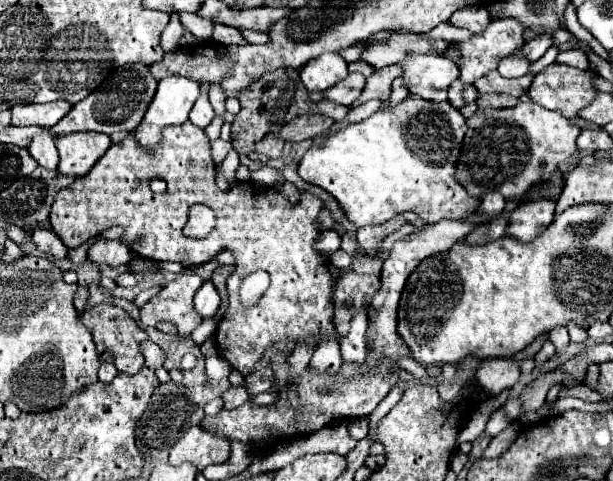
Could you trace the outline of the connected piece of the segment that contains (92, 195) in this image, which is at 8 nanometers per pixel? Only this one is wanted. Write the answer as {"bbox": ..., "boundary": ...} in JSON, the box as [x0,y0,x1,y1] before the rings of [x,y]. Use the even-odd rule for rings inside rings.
{"bbox":[50,121,334,375],"boundary":[[[190,121],[164,127],[162,141],[154,149],[142,147],[136,133],[128,133],[120,143],[110,145],[90,173],[74,179],[56,195],[50,223],[68,249],[86,243],[112,225],[124,225],[124,243],[146,259],[174,261],[190,267],[214,259],[220,251],[232,251],[236,271],[230,275],[230,303],[216,329],[216,347],[220,357],[246,375],[262,357],[264,349],[276,341],[300,341],[308,333],[320,339],[324,331],[334,333],[334,277],[330,257],[314,249],[322,233],[318,215],[324,203],[308,191],[300,191],[300,199],[292,203],[278,189],[252,181],[234,183],[228,191],[218,189],[210,145],[206,133]],[[152,179],[166,181],[166,193],[156,195],[150,191]],[[196,203],[210,205],[218,221],[204,239],[180,235],[180,225],[186,225],[190,207]],[[258,269],[270,273],[272,285],[256,307],[248,309],[246,315],[238,315],[238,283]]]}

